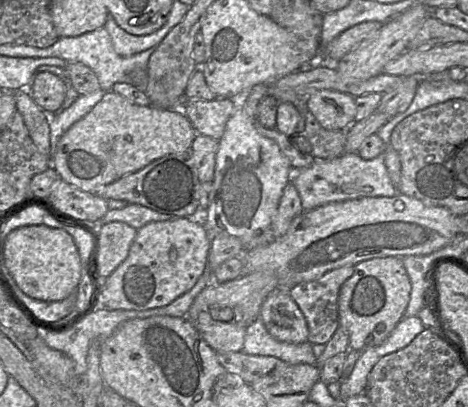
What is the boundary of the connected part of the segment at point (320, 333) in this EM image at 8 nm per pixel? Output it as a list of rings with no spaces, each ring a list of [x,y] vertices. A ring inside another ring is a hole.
[[[346,265],[328,271],[317,280],[299,283],[289,290],[289,295],[305,316],[311,344],[326,344],[339,327],[338,295],[342,284],[352,276],[353,271],[354,266]]]

